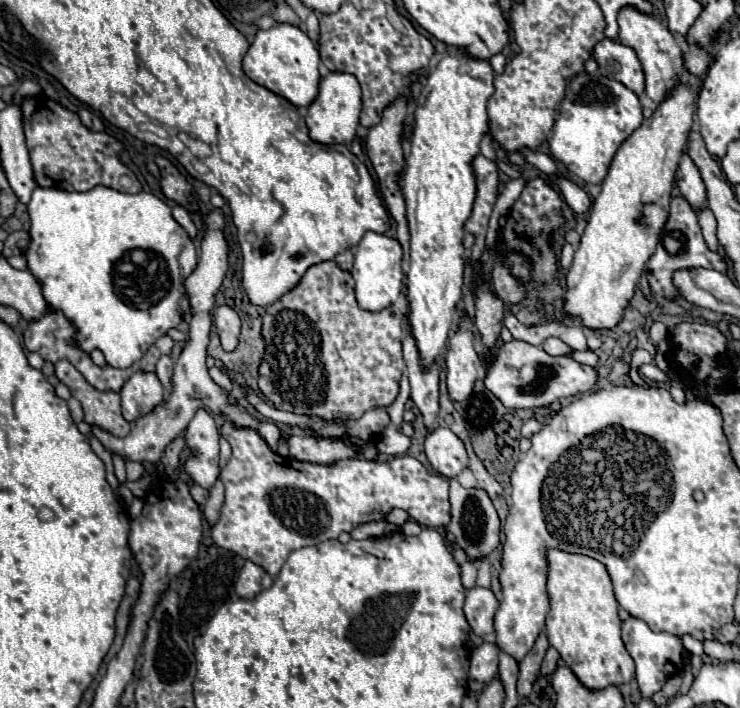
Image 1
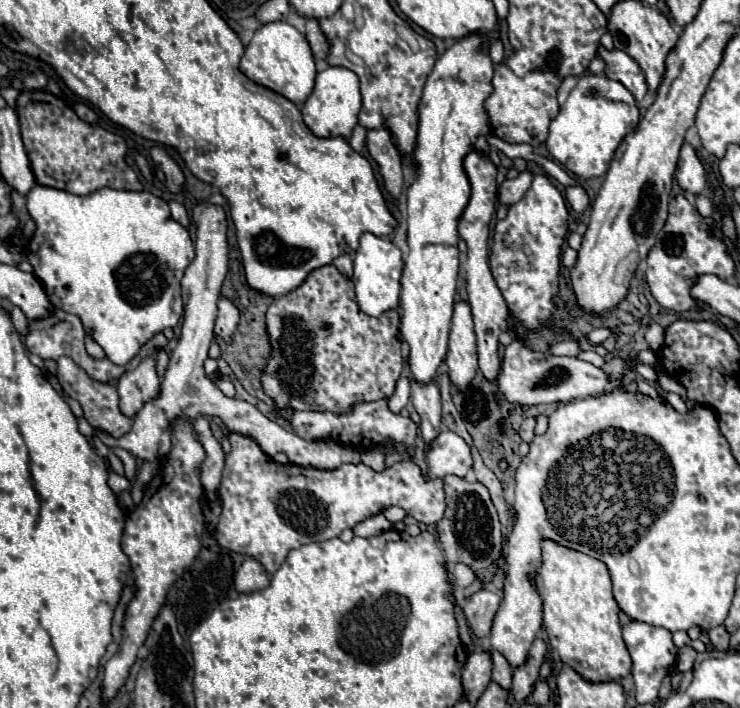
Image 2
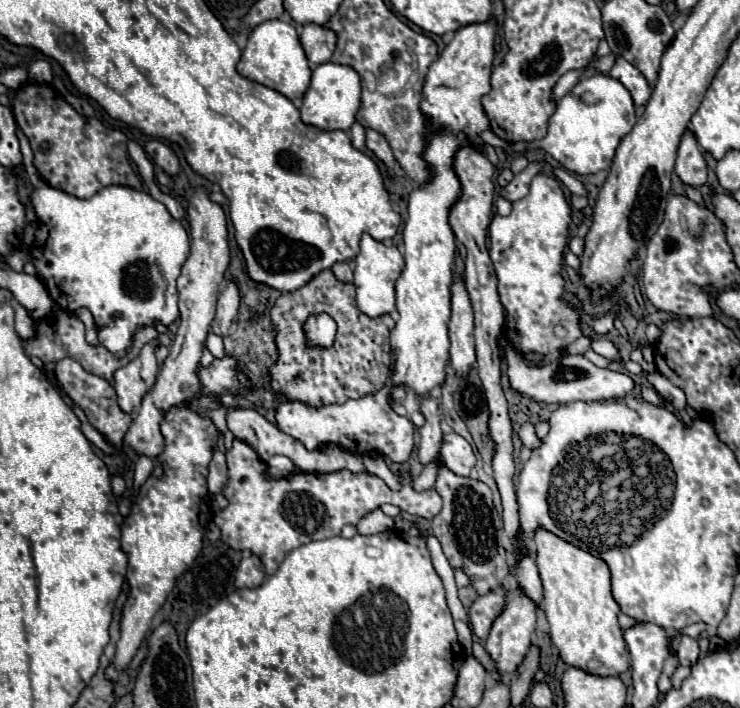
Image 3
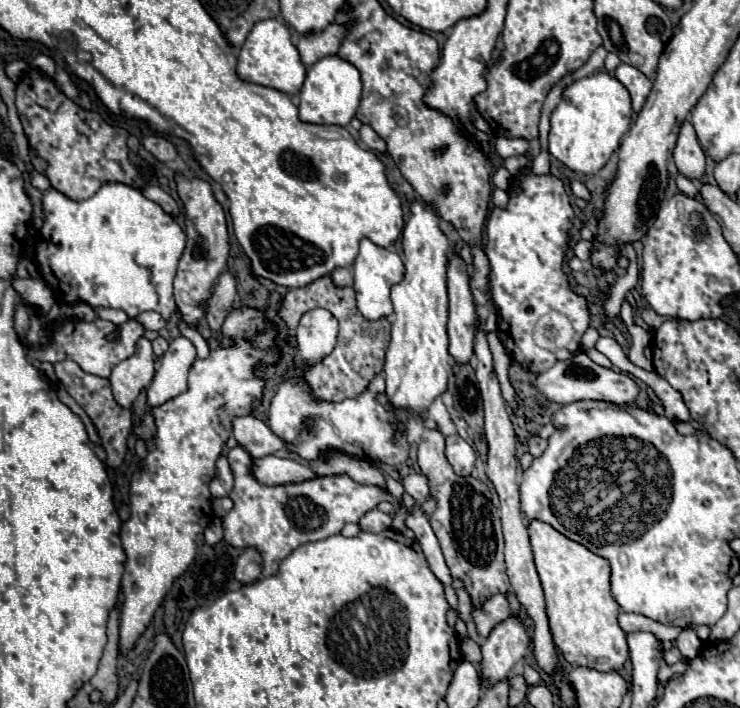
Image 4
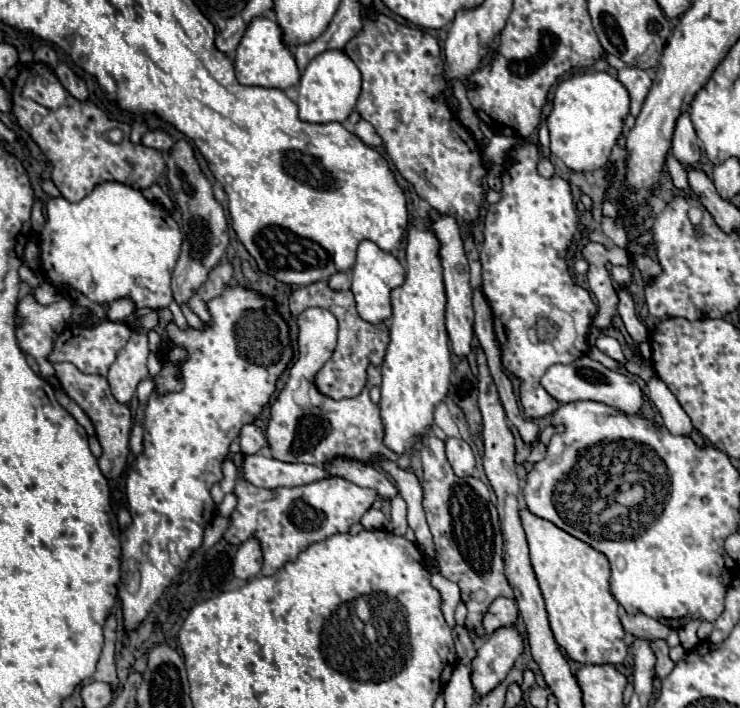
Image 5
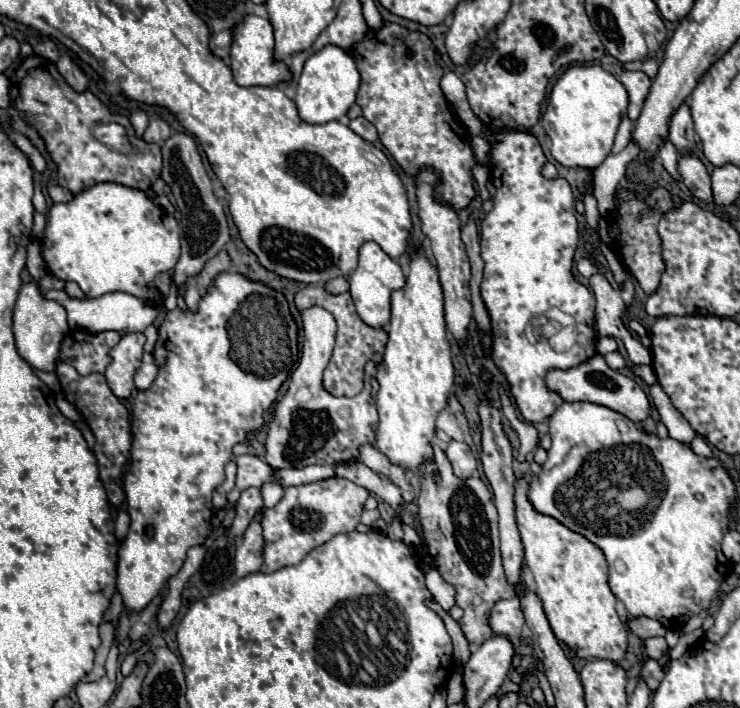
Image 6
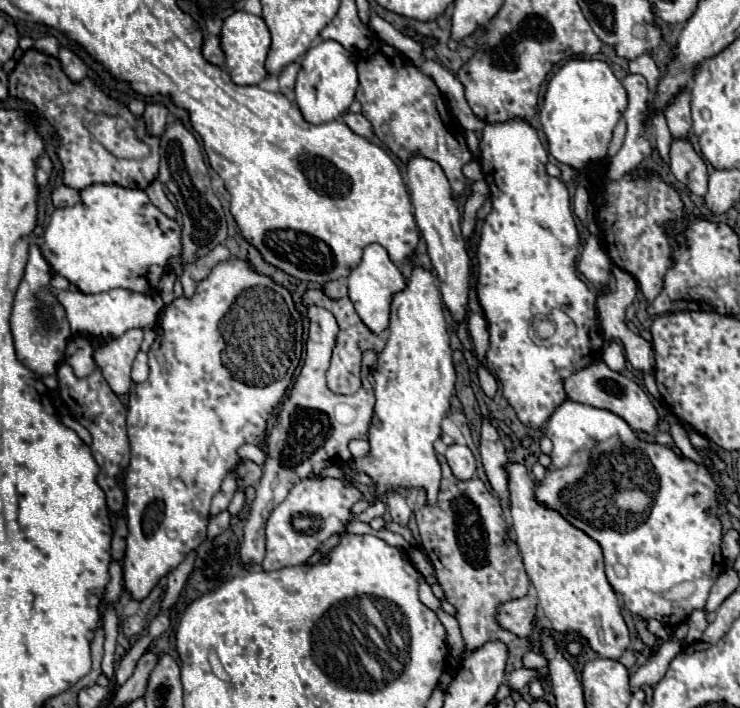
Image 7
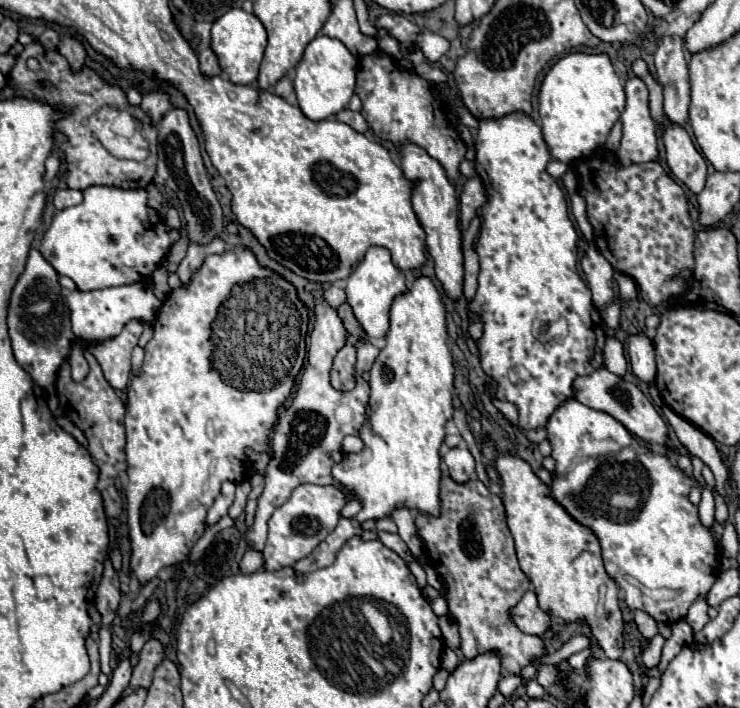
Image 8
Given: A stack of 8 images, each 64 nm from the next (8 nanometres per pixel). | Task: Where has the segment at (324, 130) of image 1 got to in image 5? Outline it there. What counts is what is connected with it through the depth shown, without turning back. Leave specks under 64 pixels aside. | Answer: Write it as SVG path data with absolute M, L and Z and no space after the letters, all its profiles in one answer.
M326 50L312 58L300 76L298 84L298 110L300 120L326 124L344 122L360 96L360 72L344 50Z

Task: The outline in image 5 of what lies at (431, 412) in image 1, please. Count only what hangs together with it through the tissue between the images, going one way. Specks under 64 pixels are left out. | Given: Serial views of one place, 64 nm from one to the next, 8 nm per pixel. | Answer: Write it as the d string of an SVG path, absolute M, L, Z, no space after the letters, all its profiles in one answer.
M426 436L422 440L424 448L420 450L424 480L422 480L422 506L426 520L434 538L434 550L440 574L460 586L462 602L468 608L464 626L474 630L478 638L486 638L482 628L482 618L498 596L514 598L514 592L504 576L502 568L502 534L498 526L498 512L492 504L488 486L478 480L462 480L452 472L452 466L444 454L444 442L436 436Z

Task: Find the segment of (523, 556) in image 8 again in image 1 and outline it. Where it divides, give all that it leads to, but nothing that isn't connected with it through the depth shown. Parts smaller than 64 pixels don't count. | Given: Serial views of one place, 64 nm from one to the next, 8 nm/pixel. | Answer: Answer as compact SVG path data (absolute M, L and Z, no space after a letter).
M552 548L548 550L546 592L550 598L550 612L546 616L550 646L558 650L578 680L592 690L630 682L634 676L634 660L620 638L618 602L606 566L590 556Z

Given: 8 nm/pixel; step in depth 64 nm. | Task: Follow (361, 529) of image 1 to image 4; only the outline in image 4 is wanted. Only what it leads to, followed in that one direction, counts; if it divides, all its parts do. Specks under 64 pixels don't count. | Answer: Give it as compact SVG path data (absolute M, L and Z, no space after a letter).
M370 510L360 518L358 524L364 532L382 532L388 528L388 514L380 510Z

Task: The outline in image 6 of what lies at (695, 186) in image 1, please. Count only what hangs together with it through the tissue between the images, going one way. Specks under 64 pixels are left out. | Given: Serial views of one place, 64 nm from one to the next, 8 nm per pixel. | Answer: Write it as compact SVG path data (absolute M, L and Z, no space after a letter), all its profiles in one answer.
M688 104L678 106L678 110L670 116L668 138L676 148L684 148L684 152L690 152L690 148L694 148L694 126Z

